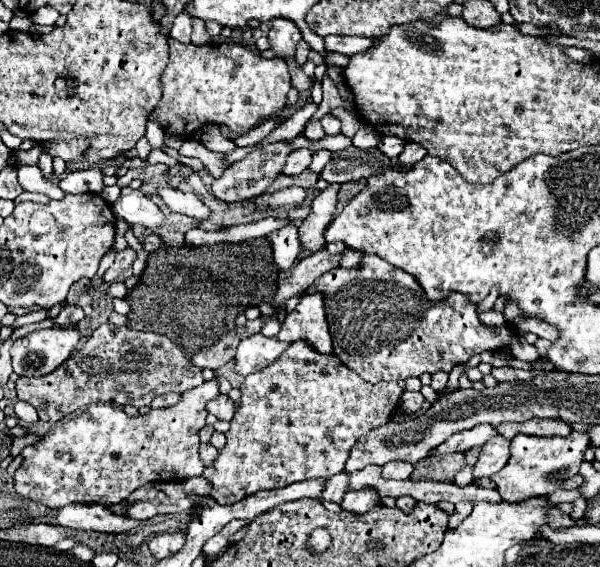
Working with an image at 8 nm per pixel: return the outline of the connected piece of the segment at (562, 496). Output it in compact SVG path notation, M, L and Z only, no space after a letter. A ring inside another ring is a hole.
M578 488L569 491L565 489L557 489L555 492L548 496L549 500L551 500L551 502L553 502L555 505L564 502L571 503L580 497L582 497L582 494Z

